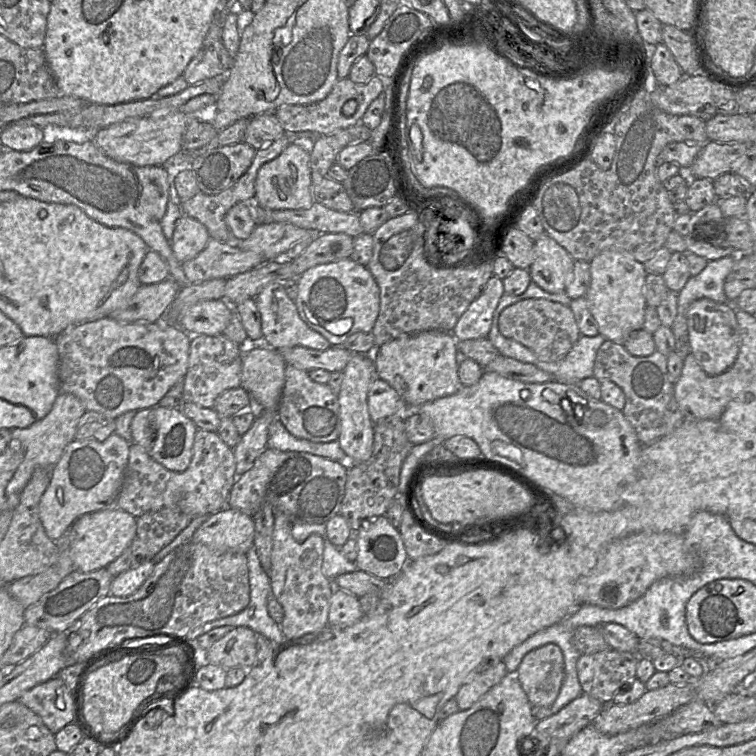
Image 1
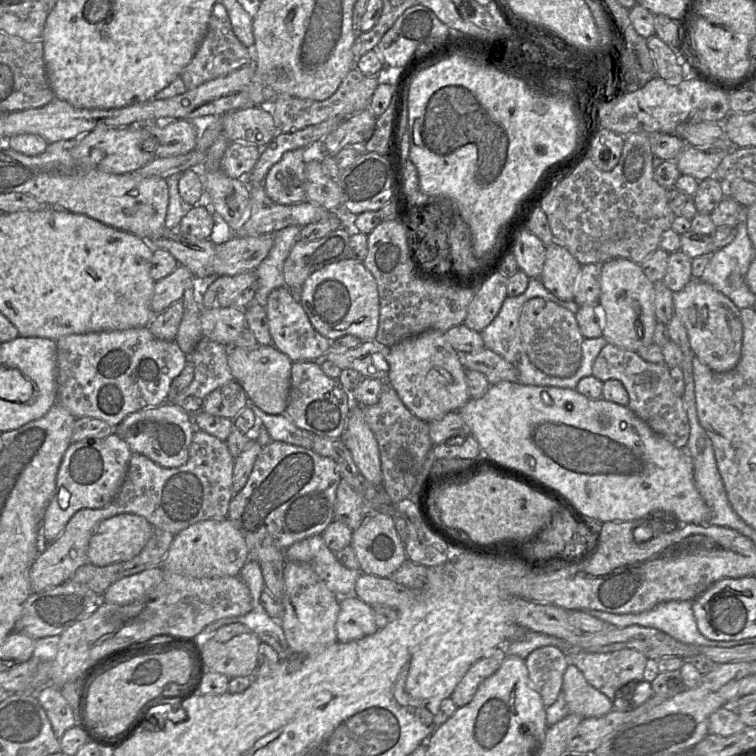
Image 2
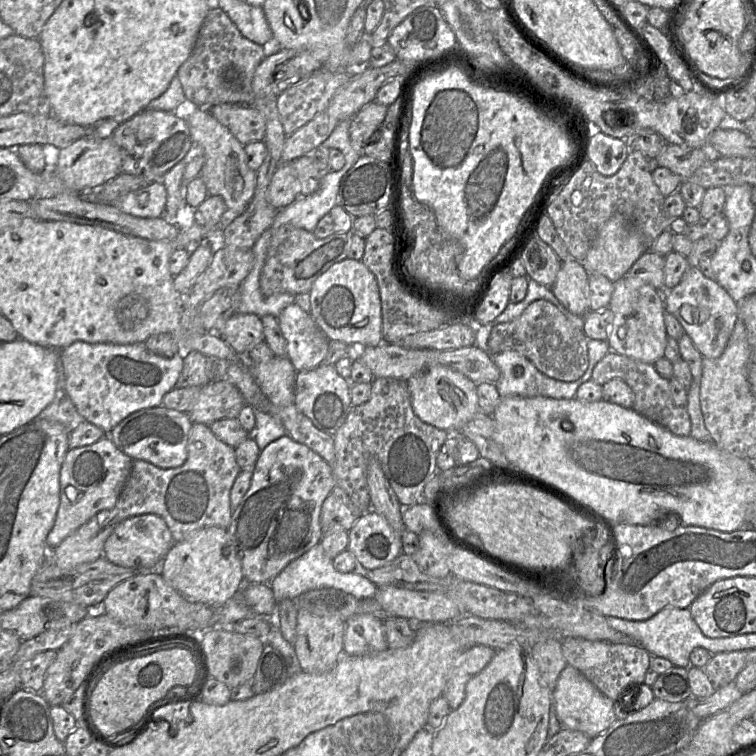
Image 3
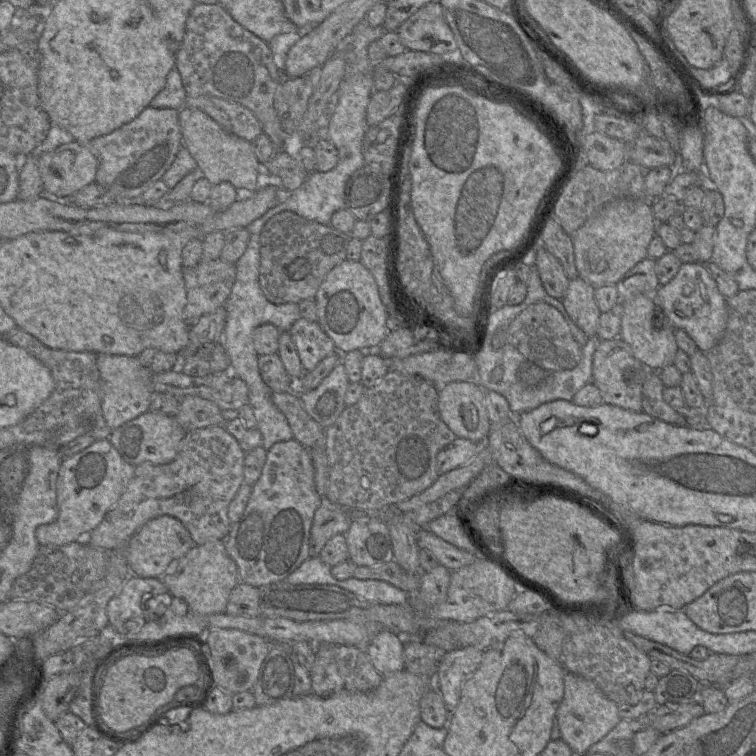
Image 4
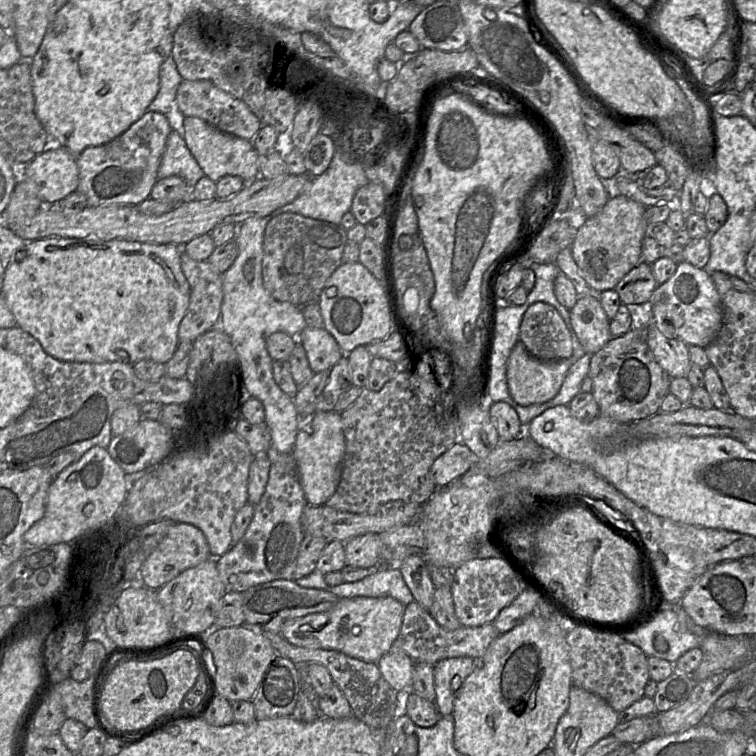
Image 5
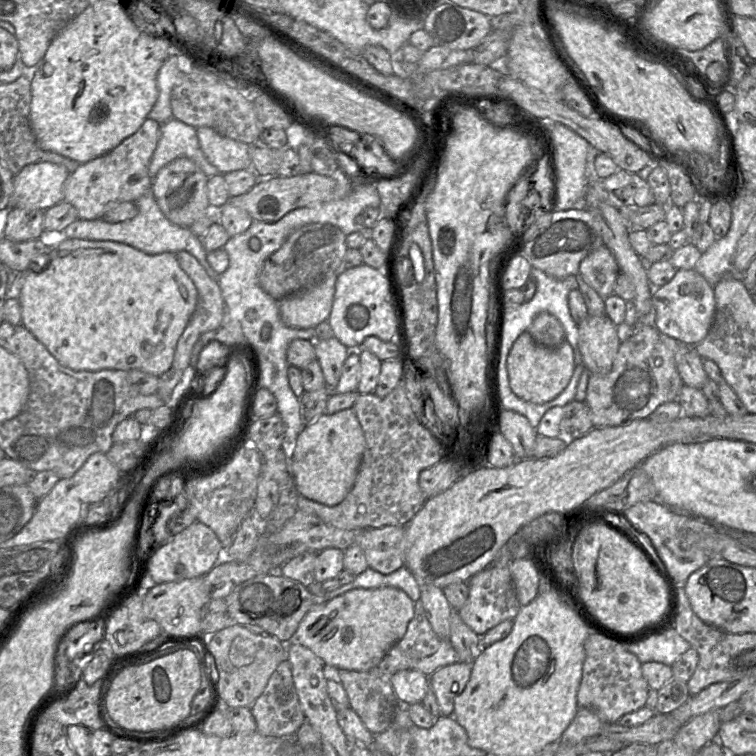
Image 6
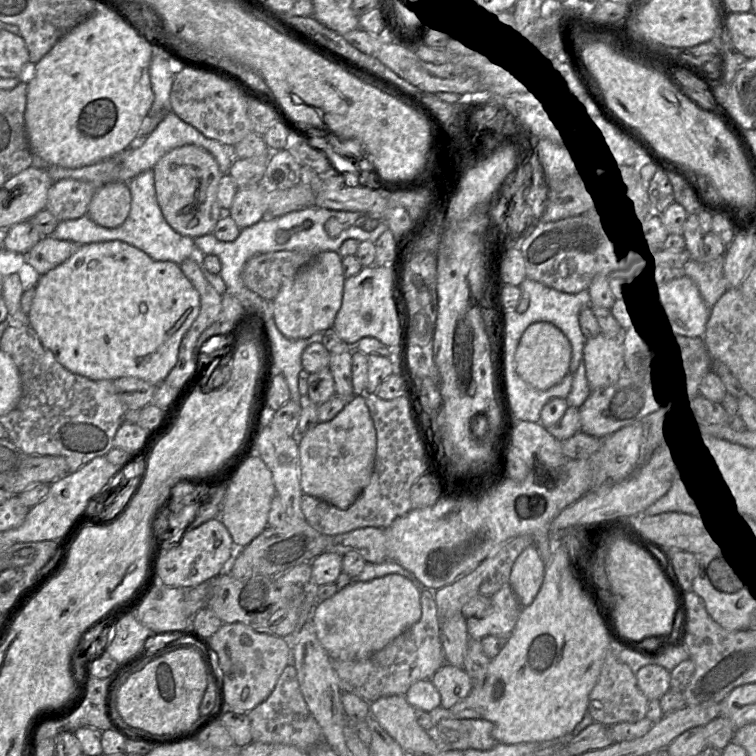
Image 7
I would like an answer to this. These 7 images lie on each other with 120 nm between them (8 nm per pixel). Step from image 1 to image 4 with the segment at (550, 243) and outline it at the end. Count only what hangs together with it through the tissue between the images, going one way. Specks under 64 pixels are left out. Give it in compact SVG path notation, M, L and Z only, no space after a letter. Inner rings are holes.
M578 276L569 281L562 298L568 315L587 337L596 337L601 315L595 301L594 290L586 280Z

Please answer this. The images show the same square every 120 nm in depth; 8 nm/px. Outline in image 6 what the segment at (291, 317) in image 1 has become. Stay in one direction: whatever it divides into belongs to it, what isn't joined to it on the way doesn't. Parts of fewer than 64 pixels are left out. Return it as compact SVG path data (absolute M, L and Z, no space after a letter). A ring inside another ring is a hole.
M336 337L314 341L318 360L329 389L334 389L340 379L342 368L348 357L348 348Z

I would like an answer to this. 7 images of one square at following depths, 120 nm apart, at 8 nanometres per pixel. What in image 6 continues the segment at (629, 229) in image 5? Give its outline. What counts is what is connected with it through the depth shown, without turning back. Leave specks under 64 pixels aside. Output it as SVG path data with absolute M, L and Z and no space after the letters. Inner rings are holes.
M605 245L588 254L579 266L579 274L603 299L614 294L619 273L618 264Z

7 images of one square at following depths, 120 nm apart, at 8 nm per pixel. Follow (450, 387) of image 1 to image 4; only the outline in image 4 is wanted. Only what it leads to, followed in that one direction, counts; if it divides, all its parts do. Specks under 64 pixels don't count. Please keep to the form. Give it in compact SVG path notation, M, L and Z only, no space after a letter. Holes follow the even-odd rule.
M476 381L452 382L439 388L438 410L457 438L483 443L490 430L485 390Z

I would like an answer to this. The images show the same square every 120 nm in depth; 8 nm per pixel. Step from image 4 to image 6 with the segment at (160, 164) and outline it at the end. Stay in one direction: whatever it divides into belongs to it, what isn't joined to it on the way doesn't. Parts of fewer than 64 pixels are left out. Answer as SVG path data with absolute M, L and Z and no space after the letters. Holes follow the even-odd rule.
M146 118L141 127L110 152L80 164L64 183L64 200L75 207L78 219L100 219L115 204L135 202L151 190L149 164L161 134L161 124Z

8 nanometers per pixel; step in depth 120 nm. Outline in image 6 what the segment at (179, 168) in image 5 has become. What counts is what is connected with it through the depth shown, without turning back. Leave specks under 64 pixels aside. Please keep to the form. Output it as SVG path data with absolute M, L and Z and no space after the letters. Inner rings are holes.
M175 118L161 124L161 134L149 164L154 179L161 168L171 161L186 157L192 160L208 177L219 173L200 148L196 128Z

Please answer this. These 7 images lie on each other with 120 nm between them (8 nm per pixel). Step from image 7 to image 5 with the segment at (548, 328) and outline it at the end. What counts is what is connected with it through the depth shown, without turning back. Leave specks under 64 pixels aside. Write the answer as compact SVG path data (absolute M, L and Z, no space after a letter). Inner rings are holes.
M519 340L513 347L507 362L509 393L514 401L522 406L548 402L559 392L570 366L571 359L545 362L533 357Z

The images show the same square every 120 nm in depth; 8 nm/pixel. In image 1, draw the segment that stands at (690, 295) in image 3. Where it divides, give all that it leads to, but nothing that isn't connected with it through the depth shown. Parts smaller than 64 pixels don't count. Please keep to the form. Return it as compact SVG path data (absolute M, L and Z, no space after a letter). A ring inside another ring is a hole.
M708 298L694 301L687 310L687 327L690 353L702 369L710 376L717 376L728 370L739 353L741 336L731 302L717 303Z

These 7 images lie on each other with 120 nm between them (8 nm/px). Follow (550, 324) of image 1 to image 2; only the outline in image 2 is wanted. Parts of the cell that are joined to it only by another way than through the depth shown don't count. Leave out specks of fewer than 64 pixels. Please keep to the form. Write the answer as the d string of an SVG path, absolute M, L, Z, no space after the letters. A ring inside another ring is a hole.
M534 297L523 304L518 323L529 360L539 370L559 378L568 378L577 372L581 364L584 337L575 314L549 300Z

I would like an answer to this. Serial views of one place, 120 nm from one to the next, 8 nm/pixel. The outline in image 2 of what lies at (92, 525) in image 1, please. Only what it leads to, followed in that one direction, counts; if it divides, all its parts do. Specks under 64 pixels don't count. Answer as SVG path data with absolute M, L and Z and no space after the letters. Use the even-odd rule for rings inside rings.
M122 513L101 521L89 541L88 562L96 566L127 561L138 555L154 531L143 516Z

